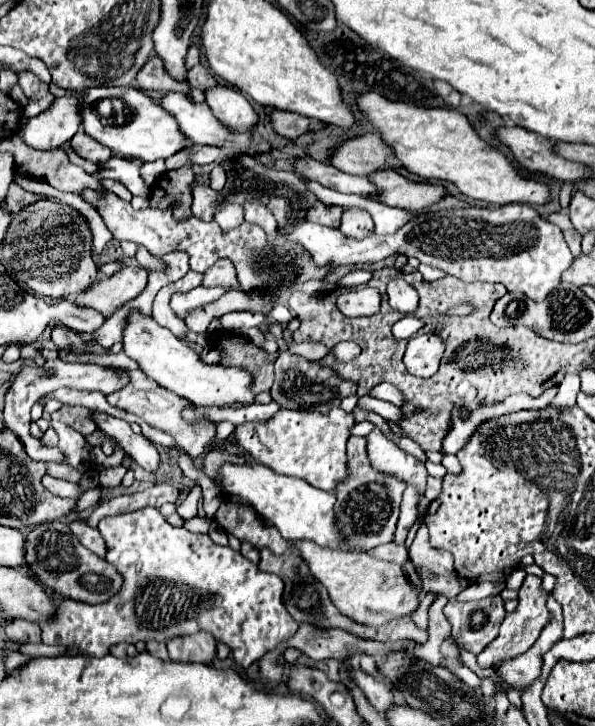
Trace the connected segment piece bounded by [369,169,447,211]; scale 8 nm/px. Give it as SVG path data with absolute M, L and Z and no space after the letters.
M381 169L381 173L373 173L373 177L369 177L369 181L373 181L373 185L377 185L381 189L381 193L377 193L375 201L381 201L391 207L403 207L409 211L419 211L429 205L435 205L447 193L447 189L443 185L417 183L417 181L403 177L401 173L393 171L393 169Z

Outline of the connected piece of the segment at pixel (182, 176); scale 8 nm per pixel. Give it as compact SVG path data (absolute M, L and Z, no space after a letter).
M183 165L175 171L167 171L159 181L151 185L151 207L167 209L171 201L179 201L181 205L175 211L177 219L191 217L191 189L195 183L193 165Z

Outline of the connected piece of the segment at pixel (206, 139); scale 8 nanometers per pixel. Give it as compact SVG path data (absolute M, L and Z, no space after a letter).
M173 91L165 93L159 103L177 119L181 133L185 133L191 143L235 149L247 149L251 145L251 135L231 135L205 103L195 103L191 97Z

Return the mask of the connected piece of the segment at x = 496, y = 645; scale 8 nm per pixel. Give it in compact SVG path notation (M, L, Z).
M527 575L519 589L519 605L513 613L507 613L501 631L497 635L497 639L493 643L489 643L477 657L477 663L485 669L497 669L497 665L501 665L505 659L515 659L519 655L523 655L539 637L539 633L543 631L543 627L549 623L551 613L547 609L548 592L545 592L542 587L542 578L535 575Z

